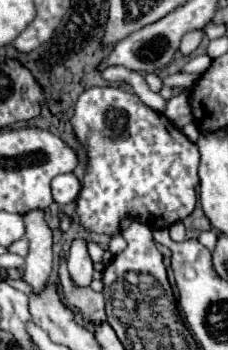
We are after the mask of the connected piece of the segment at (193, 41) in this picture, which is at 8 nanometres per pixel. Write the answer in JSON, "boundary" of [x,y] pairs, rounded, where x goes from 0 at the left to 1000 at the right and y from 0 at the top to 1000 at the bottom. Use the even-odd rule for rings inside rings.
{"boundary":[[[833,86],[833,91],[816,91],[807,109],[798,109],[798,126],[789,126],[789,149],[798,149],[807,160],[833,160],[833,154],[877,131],[886,103],[895,103],[886,86]]]}

